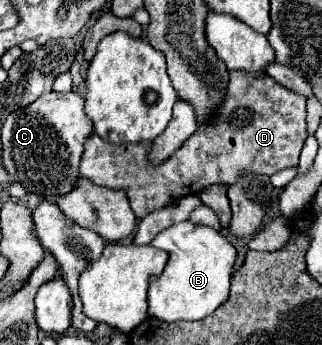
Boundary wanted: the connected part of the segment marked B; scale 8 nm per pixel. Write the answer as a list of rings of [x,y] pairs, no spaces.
[[[190,220],[176,222],[162,230],[152,242],[158,250],[168,254],[166,270],[150,278],[148,314],[164,322],[202,320],[228,300],[230,276],[236,260],[234,246],[210,226],[198,226]]]

